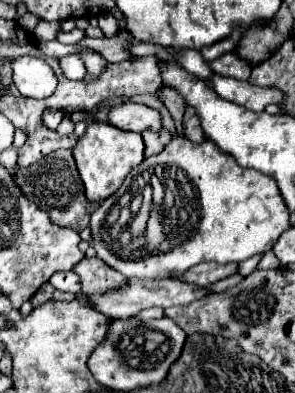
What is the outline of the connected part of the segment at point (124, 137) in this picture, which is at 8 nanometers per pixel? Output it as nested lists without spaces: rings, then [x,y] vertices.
[[[92,122],[88,124],[84,138],[80,138],[74,146],[74,158],[84,182],[86,198],[90,202],[102,202],[110,194],[114,194],[122,186],[122,180],[130,174],[130,170],[144,160],[144,142],[136,132],[124,132],[106,122]]]

